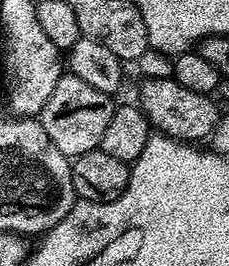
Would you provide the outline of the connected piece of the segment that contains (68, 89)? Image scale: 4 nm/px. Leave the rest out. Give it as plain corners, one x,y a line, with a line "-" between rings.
67,72
62,76
40,114
44,131
48,131
48,139
56,143
56,151
73,159
99,148
104,139
104,130
116,108
115,102
110,101
113,101
111,94
96,91
96,87
84,83
84,79
76,79
74,73

